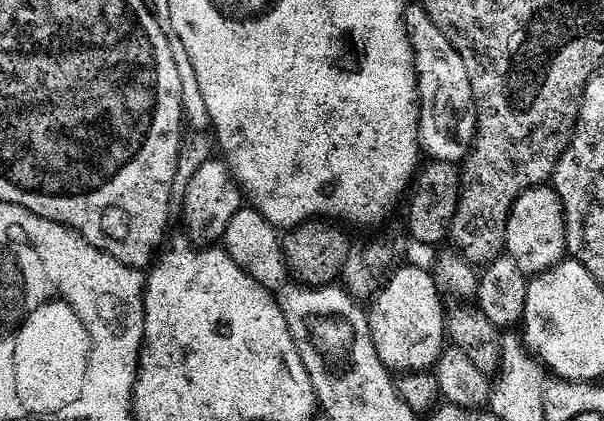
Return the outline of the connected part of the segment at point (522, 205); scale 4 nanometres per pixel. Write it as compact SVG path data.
M541 185L527 187L512 202L512 208L506 221L504 251L512 258L514 265L525 277L531 277L547 267L552 267L565 258L564 246L564 210L555 187Z

